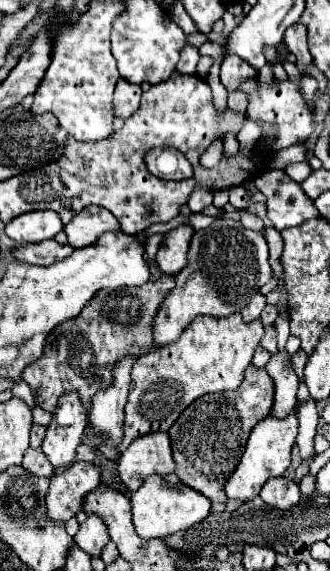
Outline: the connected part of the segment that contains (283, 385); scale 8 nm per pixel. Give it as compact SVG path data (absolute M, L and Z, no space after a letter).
M277 352L267 362L265 370L271 376L273 386L275 386L275 402L271 408L271 416L273 418L287 418L287 414L291 414L291 410L297 404L295 396L297 396L297 384L299 384L299 378L291 368L289 354Z

